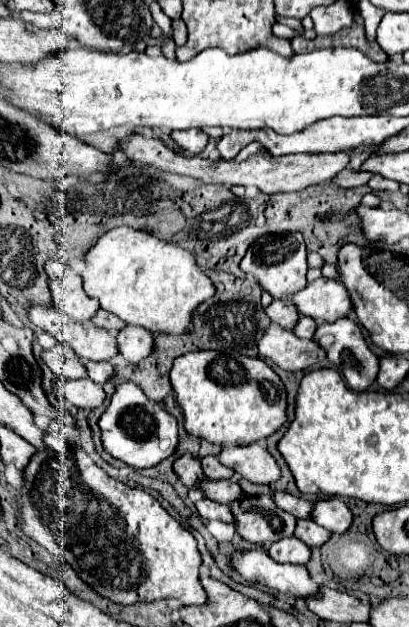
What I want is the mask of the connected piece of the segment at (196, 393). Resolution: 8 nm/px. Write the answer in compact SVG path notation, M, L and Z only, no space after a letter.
M214 350L188 352L180 360L174 360L170 382L176 392L178 404L186 416L186 424L184 424L186 432L218 446L246 446L260 442L272 436L276 430L280 430L282 424L286 424L288 420L286 388L278 378L278 374L260 358L246 358L240 354L228 356Z

